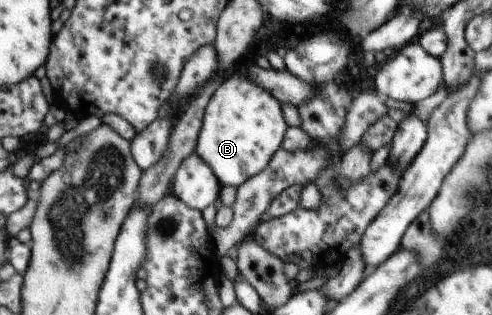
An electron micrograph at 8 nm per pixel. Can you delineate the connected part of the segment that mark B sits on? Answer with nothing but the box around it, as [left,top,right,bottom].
[195,72,287,188]

